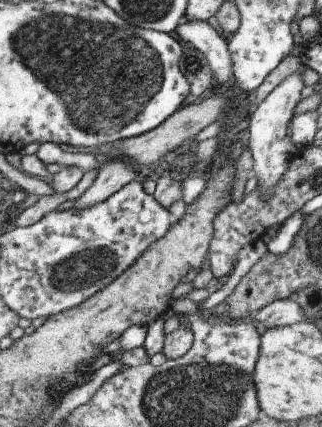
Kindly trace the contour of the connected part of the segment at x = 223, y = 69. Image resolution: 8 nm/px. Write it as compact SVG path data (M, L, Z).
M184 18L184 21L176 27L175 36L182 43L194 44L206 55L215 73L217 85L224 83L234 85L232 81L234 81L235 75L229 43L208 21Z

